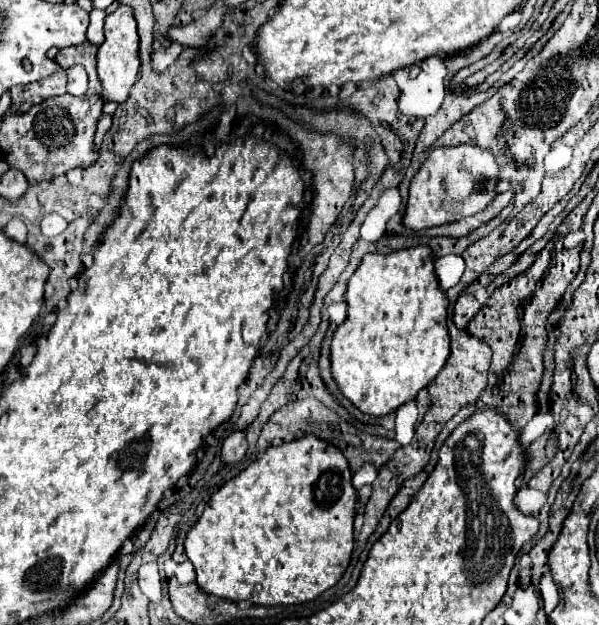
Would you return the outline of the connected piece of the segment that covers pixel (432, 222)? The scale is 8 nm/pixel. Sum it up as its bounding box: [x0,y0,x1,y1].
[403,144,499,230]

